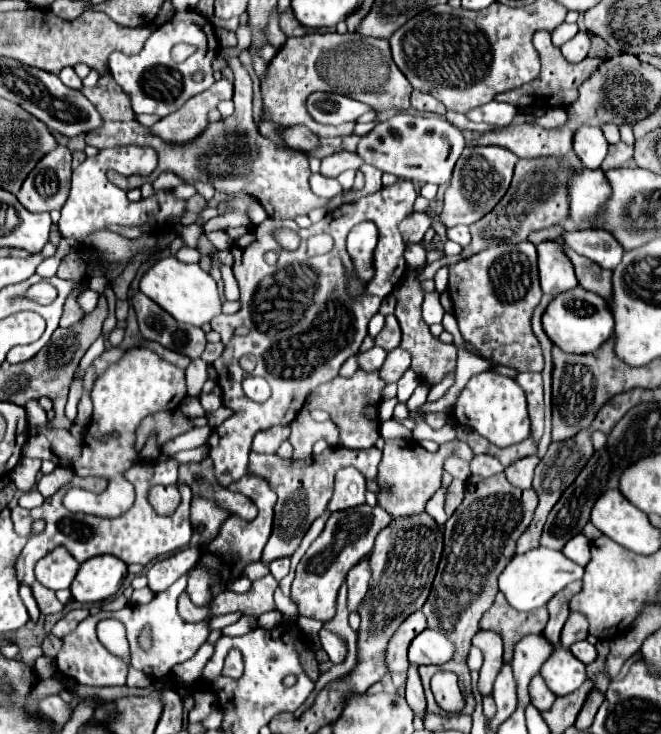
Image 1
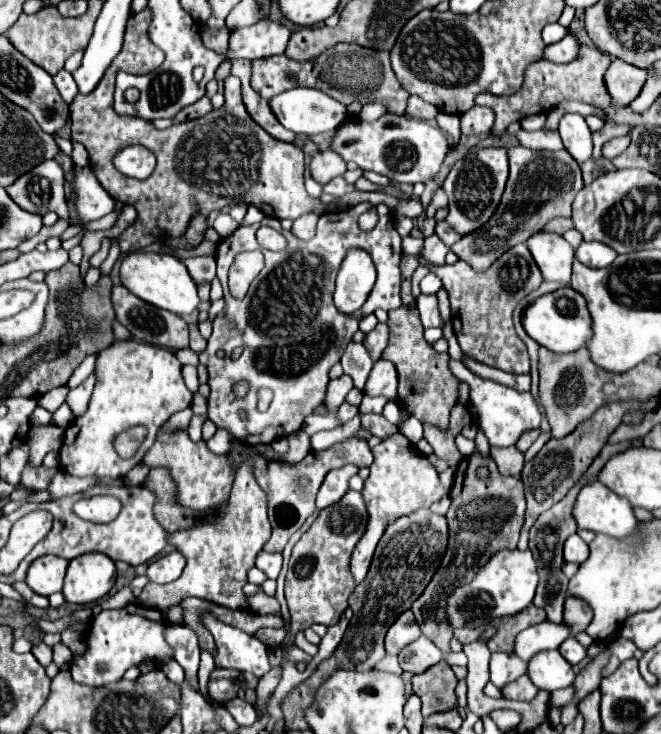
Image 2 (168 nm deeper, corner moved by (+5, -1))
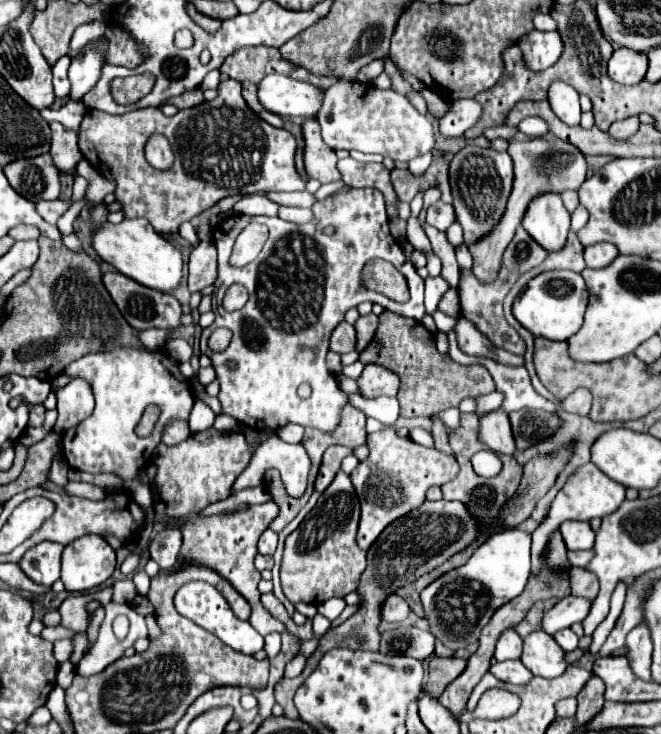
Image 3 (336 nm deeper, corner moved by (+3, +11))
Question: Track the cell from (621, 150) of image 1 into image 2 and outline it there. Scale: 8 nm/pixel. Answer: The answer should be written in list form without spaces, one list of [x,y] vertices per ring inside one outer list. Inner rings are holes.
[[[630,136],[612,138],[612,140],[608,140],[608,142],[604,144],[604,148],[602,148],[602,156],[608,158],[608,160],[612,160],[612,158],[616,158],[618,154],[622,154],[622,152],[628,148],[628,144],[630,144]]]

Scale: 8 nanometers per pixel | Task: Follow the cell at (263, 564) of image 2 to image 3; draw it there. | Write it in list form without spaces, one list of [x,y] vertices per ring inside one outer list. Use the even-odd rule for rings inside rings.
[[[266,530],[266,532],[260,536],[258,552],[264,554],[264,556],[272,556],[272,554],[276,552],[276,544],[278,544],[278,534],[272,532],[272,530]]]

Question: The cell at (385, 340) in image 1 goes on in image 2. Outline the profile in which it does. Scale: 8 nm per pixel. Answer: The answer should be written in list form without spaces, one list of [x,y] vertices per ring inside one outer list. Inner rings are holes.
[[[378,324],[372,332],[366,334],[366,338],[364,338],[362,344],[366,346],[370,358],[372,358],[372,360],[378,360],[380,354],[382,354],[382,350],[384,350],[386,344],[388,344],[388,326],[386,326],[386,324]]]

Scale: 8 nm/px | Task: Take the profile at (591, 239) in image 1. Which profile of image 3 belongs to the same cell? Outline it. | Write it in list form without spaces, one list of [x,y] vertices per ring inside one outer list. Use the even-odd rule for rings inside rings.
[[[598,242],[584,248],[584,260],[590,268],[604,268],[618,256],[618,248],[610,242]]]

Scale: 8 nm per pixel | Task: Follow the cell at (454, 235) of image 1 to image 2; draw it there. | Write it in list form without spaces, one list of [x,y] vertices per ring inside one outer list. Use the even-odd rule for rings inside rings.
[[[442,220],[442,222],[436,222],[434,234],[436,234],[436,236],[438,236],[446,246],[452,246],[454,242],[460,240],[460,234],[458,234],[454,228],[450,228],[450,224],[446,224],[444,220]]]

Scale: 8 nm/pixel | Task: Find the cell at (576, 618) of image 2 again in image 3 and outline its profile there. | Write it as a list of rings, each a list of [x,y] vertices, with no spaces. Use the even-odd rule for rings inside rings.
[[[572,568],[570,570],[570,594],[586,598],[586,600],[594,600],[598,594],[598,580],[592,576],[592,572],[586,572],[584,568]]]

